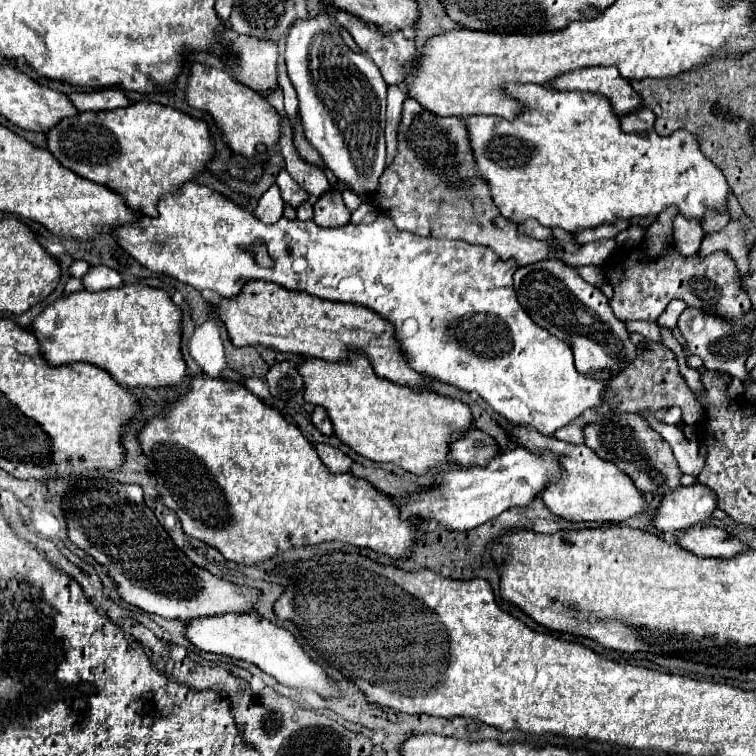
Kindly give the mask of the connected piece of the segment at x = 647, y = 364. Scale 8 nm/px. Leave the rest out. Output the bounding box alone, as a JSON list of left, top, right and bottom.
[554,340,694,444]

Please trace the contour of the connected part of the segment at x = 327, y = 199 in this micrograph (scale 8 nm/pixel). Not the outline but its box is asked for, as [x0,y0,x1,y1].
[314,188,350,226]

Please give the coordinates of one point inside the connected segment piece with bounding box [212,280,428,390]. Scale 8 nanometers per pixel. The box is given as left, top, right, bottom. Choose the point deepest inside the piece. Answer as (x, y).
(263, 314)

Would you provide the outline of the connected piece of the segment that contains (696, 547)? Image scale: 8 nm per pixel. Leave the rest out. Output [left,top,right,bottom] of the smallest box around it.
[676,526,746,558]

